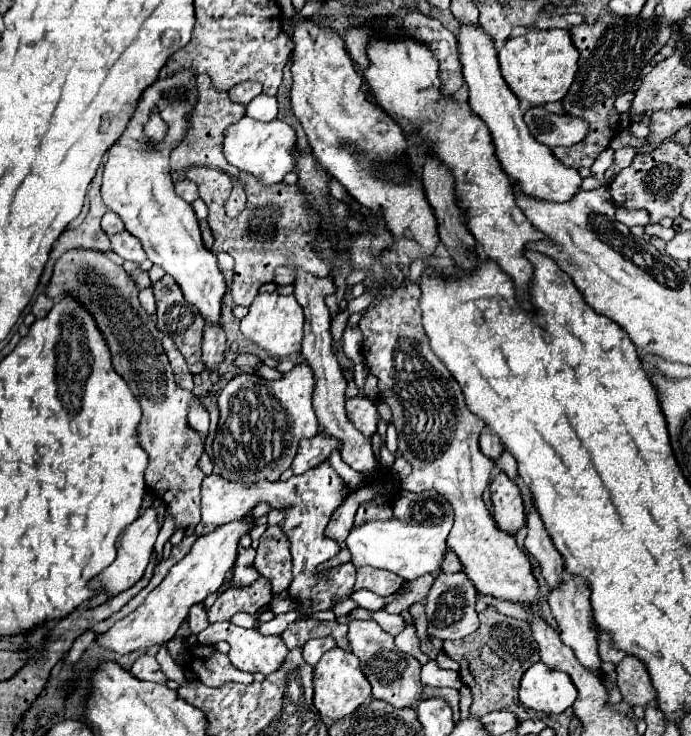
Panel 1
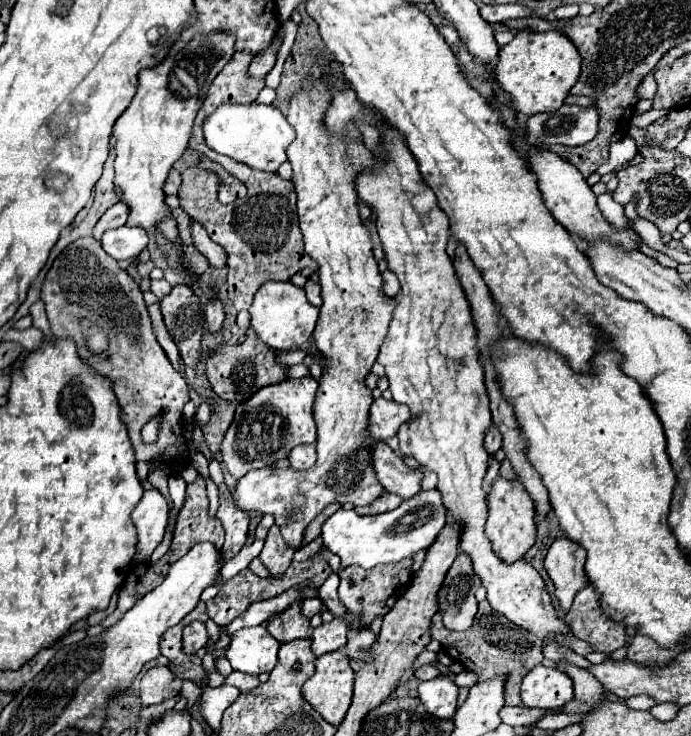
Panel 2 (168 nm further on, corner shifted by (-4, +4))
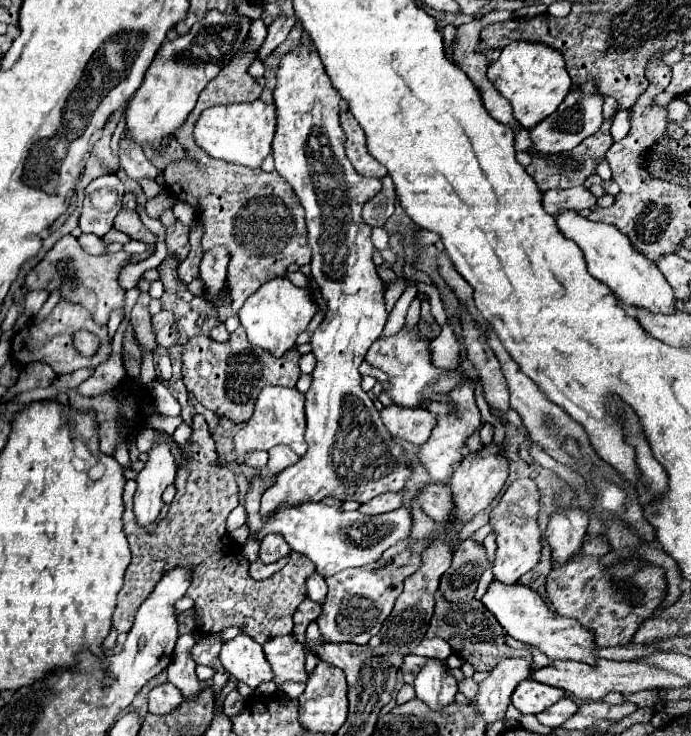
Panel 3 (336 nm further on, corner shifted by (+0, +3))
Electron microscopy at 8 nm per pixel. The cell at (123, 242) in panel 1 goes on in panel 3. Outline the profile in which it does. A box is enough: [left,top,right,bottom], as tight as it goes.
[79,233,107,255]

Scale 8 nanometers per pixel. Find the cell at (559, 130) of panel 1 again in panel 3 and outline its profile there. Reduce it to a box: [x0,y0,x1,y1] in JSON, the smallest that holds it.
[531,81,603,153]

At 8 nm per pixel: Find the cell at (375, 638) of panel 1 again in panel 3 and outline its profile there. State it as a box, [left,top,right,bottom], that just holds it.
[307,571,327,603]

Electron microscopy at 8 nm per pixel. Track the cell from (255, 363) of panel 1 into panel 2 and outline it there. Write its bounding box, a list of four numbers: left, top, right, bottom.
[207,330,285,402]

